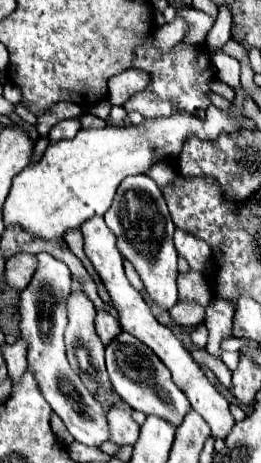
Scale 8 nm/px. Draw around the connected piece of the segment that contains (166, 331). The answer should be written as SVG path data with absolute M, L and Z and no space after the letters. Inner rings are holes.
M91 218L89 222L81 224L81 232L83 232L83 238L85 238L85 254L91 260L93 268L97 270L97 274L101 276L101 280L103 280L109 296L111 296L111 302L113 302L113 306L115 306L115 310L119 314L121 328L125 332L133 334L135 338L139 338L143 344L147 344L159 356L159 360L171 370L173 382L177 386L181 386L181 390L189 398L193 410L197 410L205 418L205 422L209 424L213 436L221 438L221 440L227 438L227 434L235 426L235 418L229 412L229 402L207 380L207 376L201 372L199 364L191 358L191 354L185 350L185 346L175 338L173 330L163 326L161 322L157 322L157 318L149 310L149 306L143 300L143 296L131 286L131 282L127 280L127 276L123 272L123 258L121 258L121 254L119 254L119 250L115 246L115 234L107 228L103 218Z

